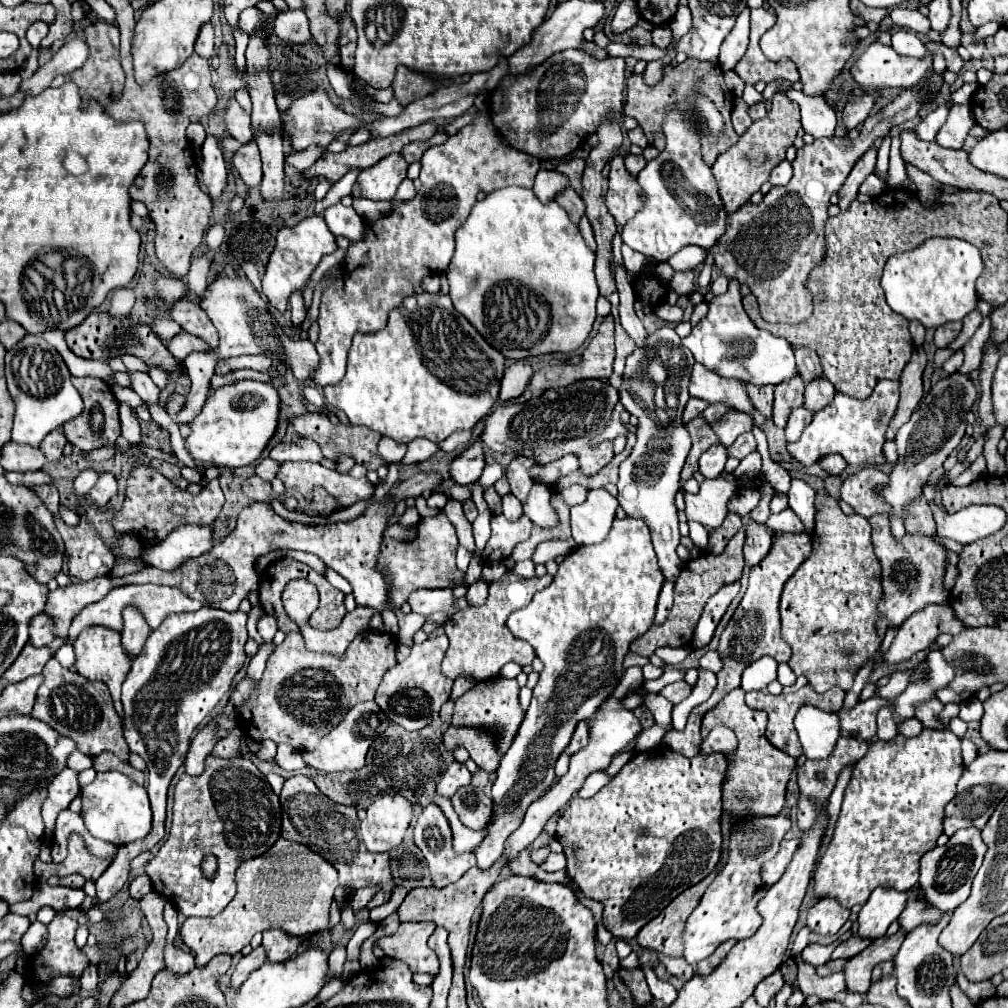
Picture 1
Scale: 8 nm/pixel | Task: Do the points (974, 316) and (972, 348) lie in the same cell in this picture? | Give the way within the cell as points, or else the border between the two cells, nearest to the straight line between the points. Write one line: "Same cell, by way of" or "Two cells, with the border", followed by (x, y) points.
Two cells, with the border (962, 350), (964, 345), (974, 336), (978, 327), (982, 325), (983, 317)

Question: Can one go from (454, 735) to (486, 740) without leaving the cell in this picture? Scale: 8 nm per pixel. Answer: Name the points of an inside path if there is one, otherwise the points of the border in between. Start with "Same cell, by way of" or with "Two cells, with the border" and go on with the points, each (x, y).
Same cell, by way of (470, 737)

